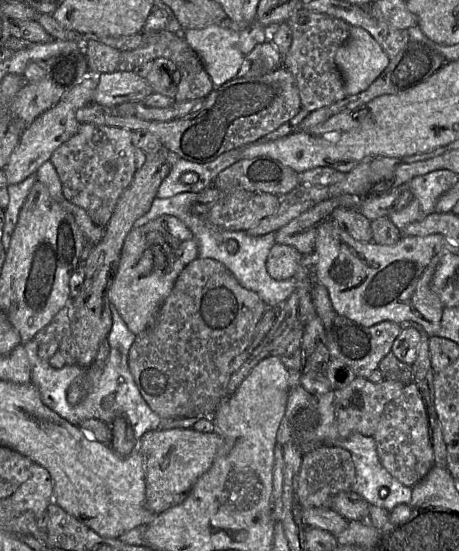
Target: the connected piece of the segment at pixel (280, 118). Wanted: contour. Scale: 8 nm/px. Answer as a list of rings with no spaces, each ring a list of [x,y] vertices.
[[[281,65],[274,71],[257,77],[235,77],[214,88],[201,106],[171,121],[147,121],[133,116],[120,116],[114,107],[91,102],[76,112],[77,121],[121,127],[129,131],[148,131],[156,135],[163,147],[179,158],[208,163],[221,154],[255,143],[288,122],[301,109],[300,97],[292,74]]]

